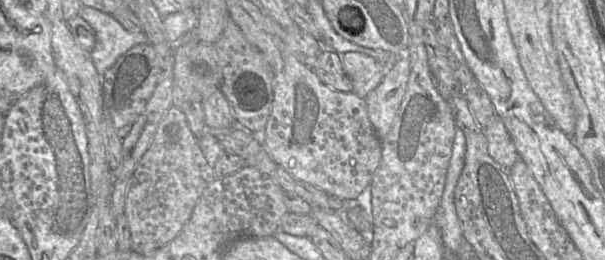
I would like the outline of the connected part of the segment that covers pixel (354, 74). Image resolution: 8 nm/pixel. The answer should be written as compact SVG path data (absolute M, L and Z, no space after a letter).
M346 52L340 55L344 70L352 81L353 92L365 99L379 85L387 67L360 52Z

